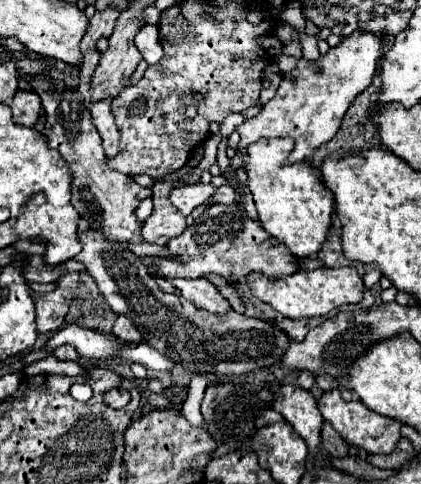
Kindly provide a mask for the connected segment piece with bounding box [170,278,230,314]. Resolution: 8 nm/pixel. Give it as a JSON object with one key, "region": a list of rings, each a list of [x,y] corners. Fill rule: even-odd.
{"region":[[[170,280],[174,288],[178,288],[182,292],[182,296],[186,300],[190,300],[192,304],[196,304],[198,308],[204,308],[208,312],[216,312],[216,314],[224,314],[226,310],[230,310],[228,300],[222,298],[222,294],[216,290],[216,286],[212,286],[208,280]]]}

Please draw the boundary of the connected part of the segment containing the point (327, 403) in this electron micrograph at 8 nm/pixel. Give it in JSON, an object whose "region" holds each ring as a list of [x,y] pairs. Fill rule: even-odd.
{"region":[[[334,388],[334,390],[328,390],[324,392],[324,396],[318,400],[318,408],[322,412],[322,416],[334,426],[334,430],[346,440],[346,442],[352,442],[360,448],[364,448],[366,452],[374,452],[374,454],[390,454],[390,450],[394,450],[396,442],[402,438],[400,434],[400,428],[402,428],[402,422],[394,420],[394,418],[386,418],[382,414],[376,414],[372,410],[366,410],[366,406],[360,402],[360,400],[342,400],[340,392]]]}

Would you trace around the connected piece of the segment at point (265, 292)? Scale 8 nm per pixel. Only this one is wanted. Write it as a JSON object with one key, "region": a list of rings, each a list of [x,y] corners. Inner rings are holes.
{"region":[[[318,268],[318,270],[300,270],[282,278],[266,278],[258,272],[248,274],[248,286],[256,298],[270,304],[274,310],[284,314],[286,318],[314,318],[324,316],[332,308],[342,304],[358,304],[362,300],[364,282],[358,276],[356,268]]]}

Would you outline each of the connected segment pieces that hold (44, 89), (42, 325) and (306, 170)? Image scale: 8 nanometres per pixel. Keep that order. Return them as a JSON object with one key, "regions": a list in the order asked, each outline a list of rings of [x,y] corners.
{"regions":[[[[34,76],[30,80],[32,90],[40,96],[42,108],[46,110],[46,130],[48,146],[58,150],[72,170],[72,206],[80,214],[82,228],[102,228],[104,237],[117,242],[142,242],[142,220],[136,218],[138,204],[152,196],[150,188],[142,188],[130,176],[110,168],[106,164],[106,154],[102,148],[102,138],[92,124],[90,112],[78,94],[78,90],[68,88],[64,82],[42,80]]],[[[66,274],[56,282],[56,290],[50,294],[36,294],[34,302],[36,302],[36,324],[38,324],[38,332],[48,334],[48,332],[56,332],[62,328],[70,302],[74,298],[76,286],[78,286],[78,274]]],[[[262,138],[248,146],[246,160],[246,186],[254,196],[254,204],[258,208],[258,218],[264,230],[282,242],[296,258],[314,256],[322,242],[326,240],[330,228],[330,214],[334,204],[334,194],[324,186],[322,178],[312,170],[310,158],[286,164],[288,154],[294,148],[294,140],[290,138]]]]}

